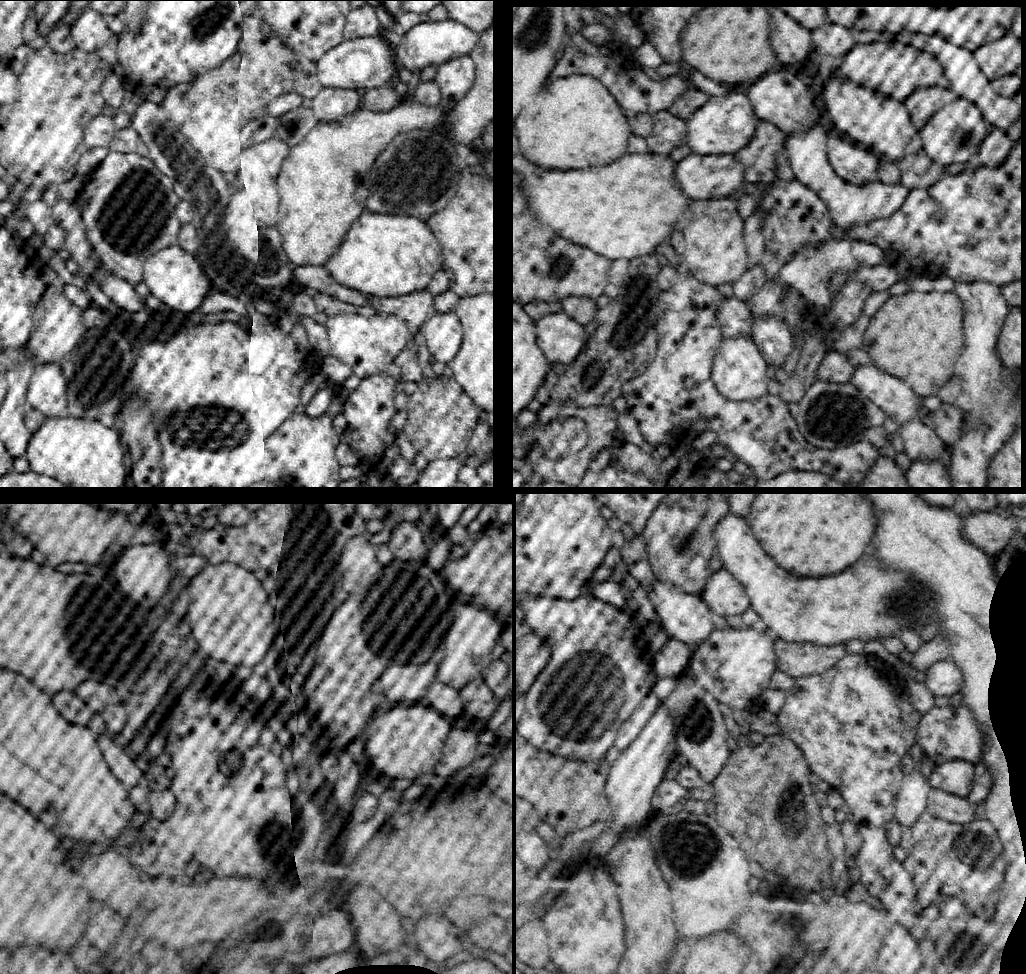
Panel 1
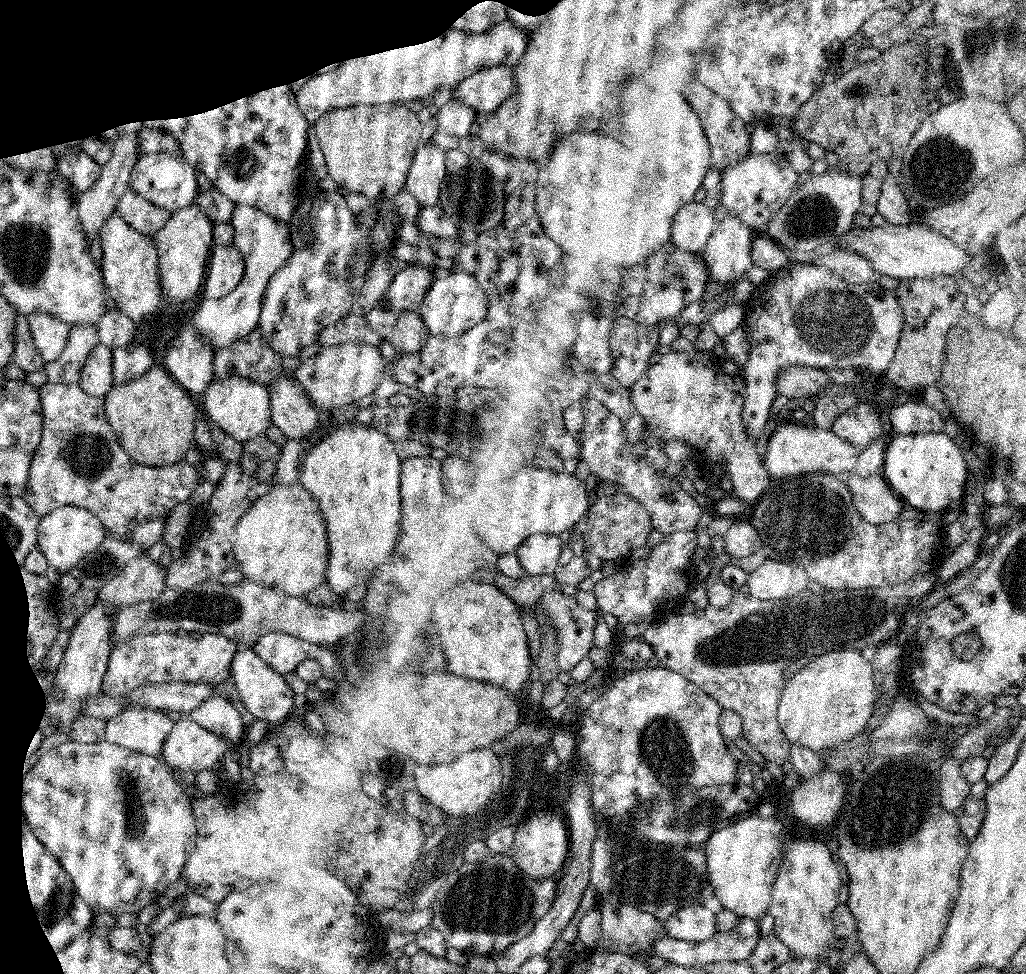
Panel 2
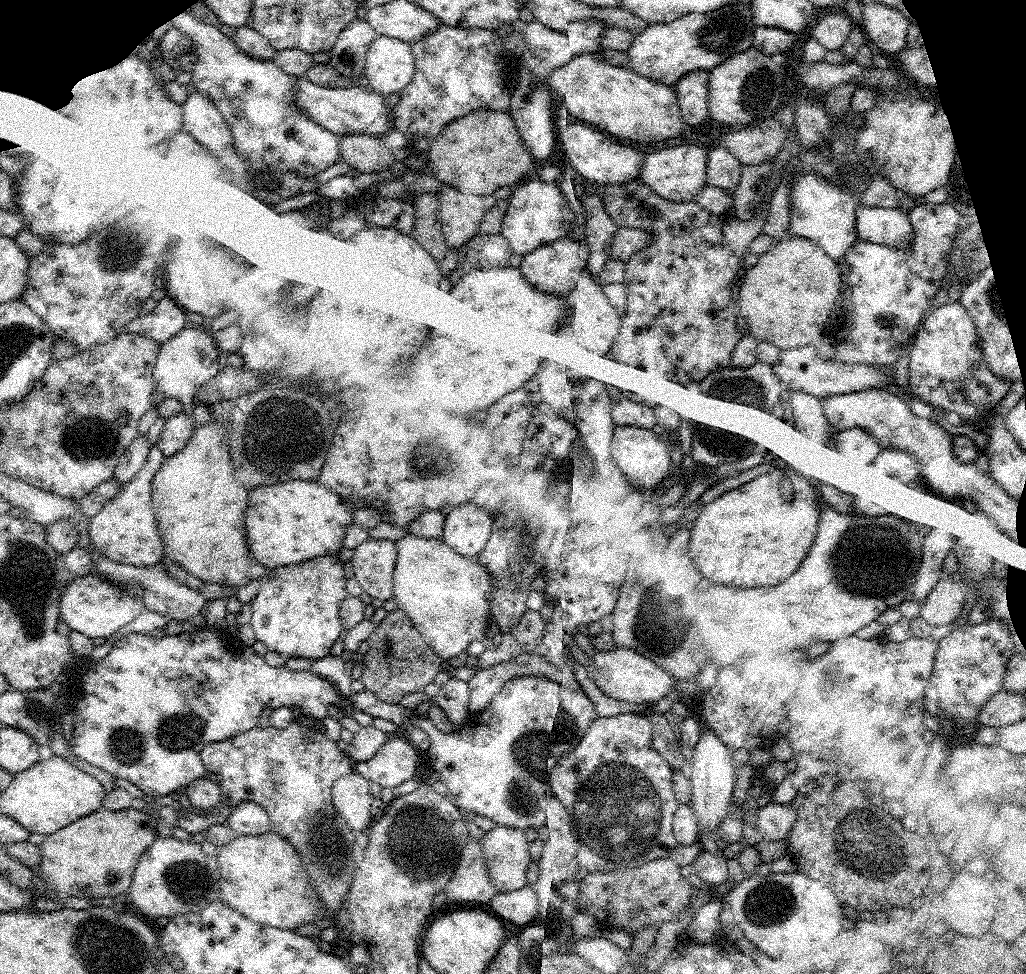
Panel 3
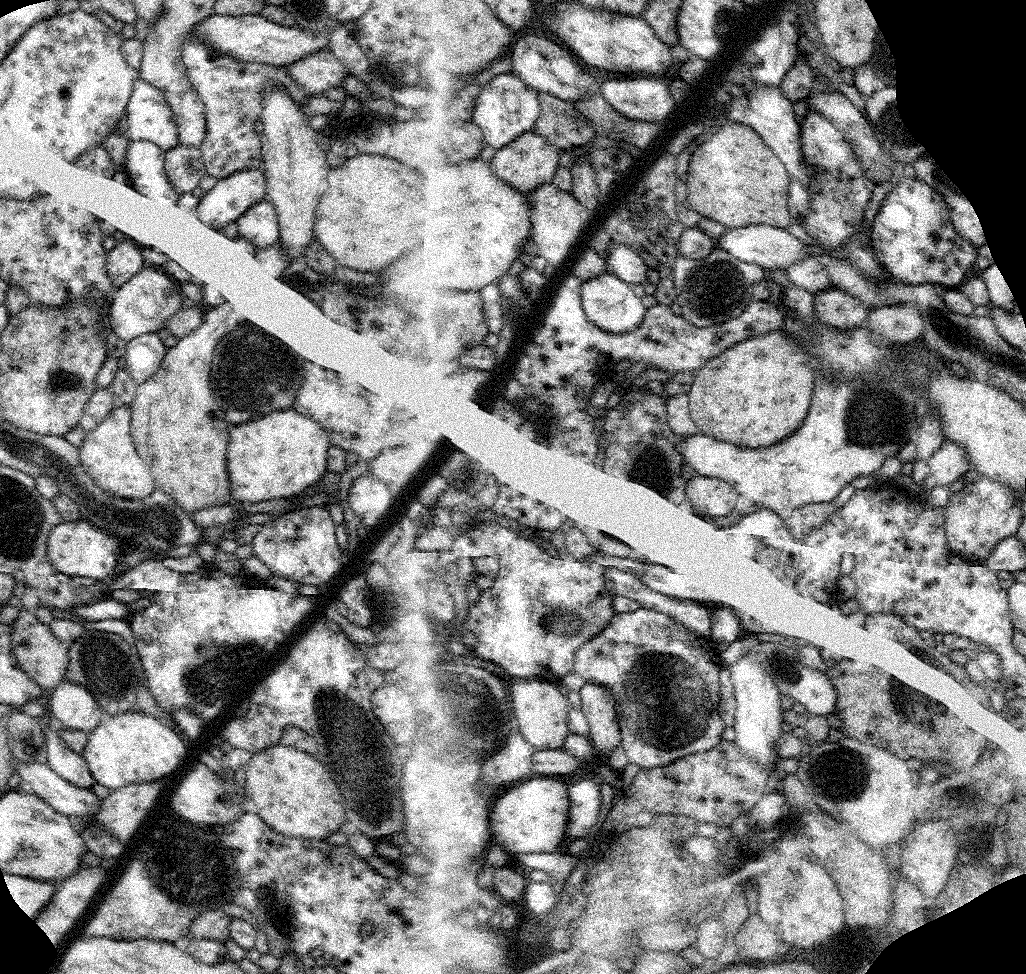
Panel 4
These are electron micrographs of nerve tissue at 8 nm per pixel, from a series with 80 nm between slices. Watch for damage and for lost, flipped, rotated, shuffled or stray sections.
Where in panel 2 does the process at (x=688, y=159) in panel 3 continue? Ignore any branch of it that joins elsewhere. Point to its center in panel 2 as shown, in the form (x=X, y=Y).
(x=225, y=268)

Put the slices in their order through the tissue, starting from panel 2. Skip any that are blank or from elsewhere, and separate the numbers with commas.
2, 1, 4, 3

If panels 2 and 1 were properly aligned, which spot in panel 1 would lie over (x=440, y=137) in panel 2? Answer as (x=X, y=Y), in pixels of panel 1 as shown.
(x=902, y=409)

